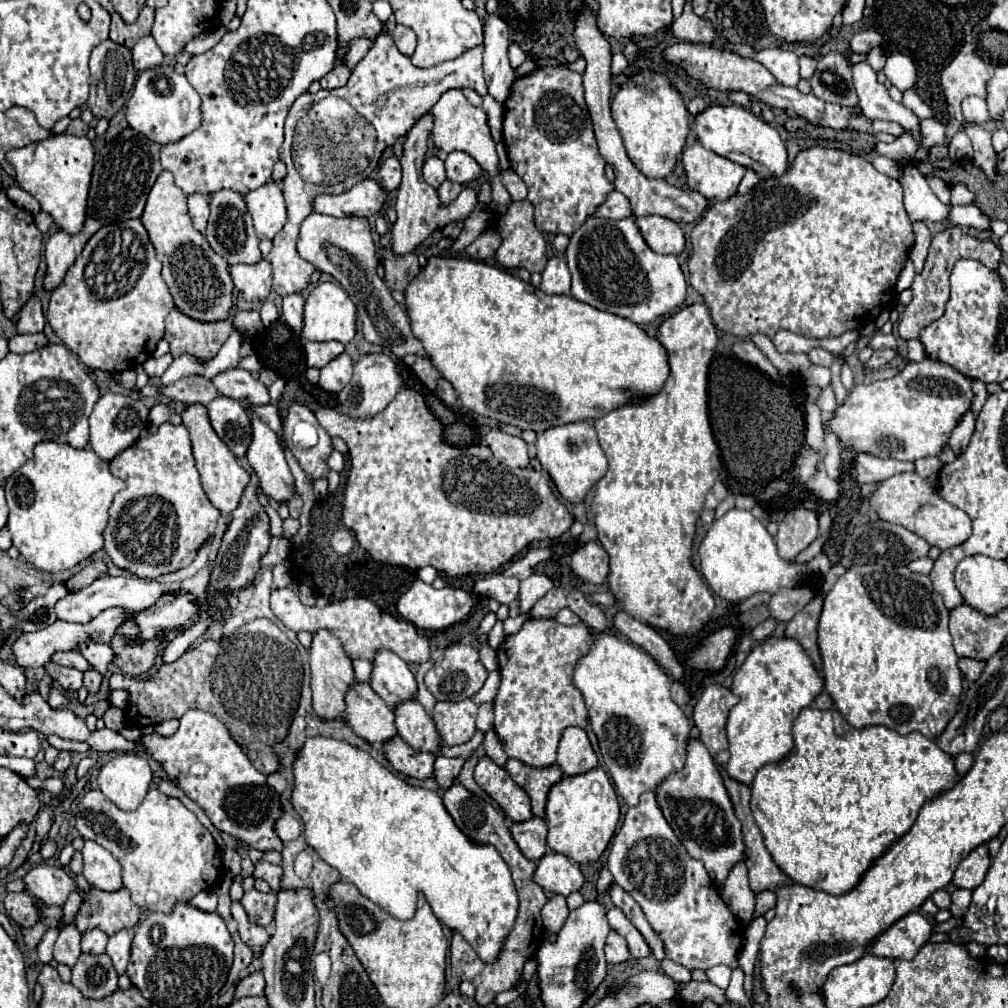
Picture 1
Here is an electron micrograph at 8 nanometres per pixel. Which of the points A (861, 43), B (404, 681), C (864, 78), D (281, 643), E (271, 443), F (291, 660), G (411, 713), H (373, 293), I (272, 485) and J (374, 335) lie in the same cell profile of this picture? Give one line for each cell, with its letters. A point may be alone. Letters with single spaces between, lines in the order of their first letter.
A
B
C
D F
E I
G
H J

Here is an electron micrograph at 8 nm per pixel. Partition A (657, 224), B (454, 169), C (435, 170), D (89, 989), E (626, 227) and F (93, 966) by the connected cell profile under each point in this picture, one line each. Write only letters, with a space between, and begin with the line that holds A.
A
B
C
D F
E

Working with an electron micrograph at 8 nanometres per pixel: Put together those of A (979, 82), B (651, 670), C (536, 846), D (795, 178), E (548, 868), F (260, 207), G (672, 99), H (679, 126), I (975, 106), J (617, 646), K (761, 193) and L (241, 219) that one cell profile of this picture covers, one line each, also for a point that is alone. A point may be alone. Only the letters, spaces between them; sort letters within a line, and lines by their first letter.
A
B J
C
D K
E
F
G H
I
L

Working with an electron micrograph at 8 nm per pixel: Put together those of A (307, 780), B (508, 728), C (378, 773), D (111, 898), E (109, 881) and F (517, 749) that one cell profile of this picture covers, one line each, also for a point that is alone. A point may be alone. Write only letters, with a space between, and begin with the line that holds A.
A C
B F
D
E

